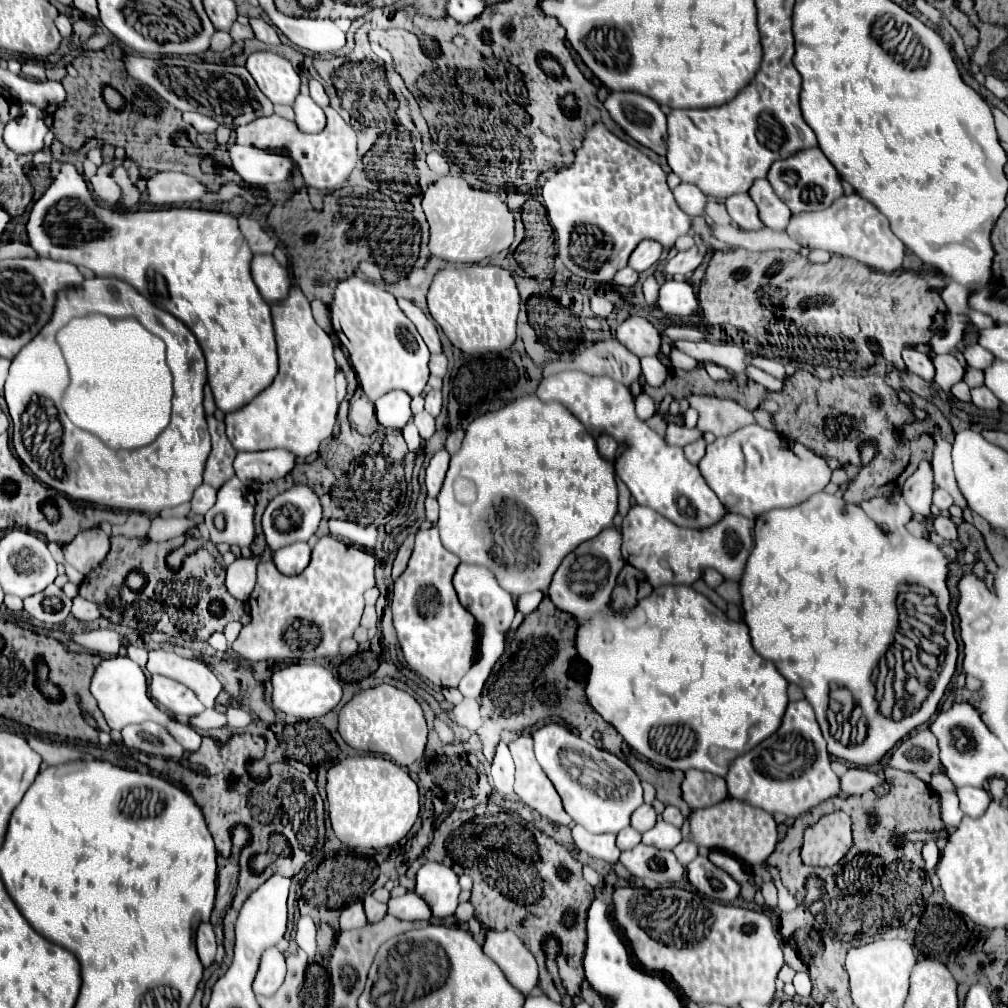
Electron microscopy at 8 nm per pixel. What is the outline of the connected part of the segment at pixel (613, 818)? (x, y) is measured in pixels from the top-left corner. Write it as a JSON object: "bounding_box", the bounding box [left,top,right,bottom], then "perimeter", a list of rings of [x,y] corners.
{"bounding_box":[533,724,643,834],"perimeter":[[[547,724],[539,728],[533,734],[533,740],[539,764],[557,788],[563,808],[575,824],[585,826],[593,834],[617,834],[629,826],[633,810],[643,804],[643,788],[637,774],[623,760],[593,744],[587,744],[559,724]]]}

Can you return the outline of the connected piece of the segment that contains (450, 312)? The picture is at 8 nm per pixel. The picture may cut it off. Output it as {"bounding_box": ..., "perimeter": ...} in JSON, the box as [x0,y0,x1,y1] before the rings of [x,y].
{"bounding_box":[427,266,521,352],"perimeter":[[[467,266],[465,270],[439,270],[427,294],[427,304],[433,320],[443,328],[445,336],[451,334],[451,344],[461,352],[485,348],[501,352],[513,346],[517,338],[517,316],[521,296],[509,270],[499,266]]]}

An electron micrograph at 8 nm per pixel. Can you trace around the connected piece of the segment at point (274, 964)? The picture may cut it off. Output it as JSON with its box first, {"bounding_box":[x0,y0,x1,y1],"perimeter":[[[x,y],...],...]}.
{"bounding_box":[253,948,287,996],"perimeter":[[[267,948],[253,982],[253,992],[263,996],[273,996],[285,982],[285,974],[287,974],[285,956],[277,948]]]}

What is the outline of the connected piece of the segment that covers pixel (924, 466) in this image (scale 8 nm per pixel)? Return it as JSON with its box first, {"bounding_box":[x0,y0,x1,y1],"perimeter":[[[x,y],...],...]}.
{"bounding_box":[903,462,933,518],"perimeter":[[[921,462],[917,472],[907,478],[903,484],[903,496],[909,508],[917,518],[929,516],[931,506],[931,494],[933,494],[933,470],[929,462]]]}

